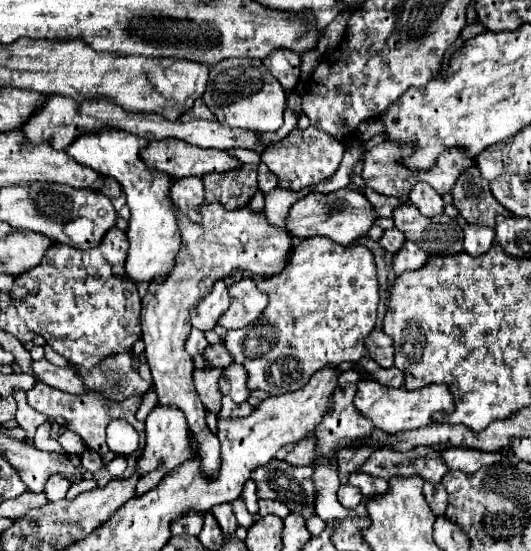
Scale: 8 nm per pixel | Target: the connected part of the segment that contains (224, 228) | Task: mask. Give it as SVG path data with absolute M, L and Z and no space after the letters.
M202 204L200 206L202 224L194 224L192 220L188 220L188 216L184 216L176 206L174 206L174 212L176 212L178 226L182 232L182 248L176 256L176 264L174 264L172 272L168 272L164 282L148 286L148 292L142 298L142 340L146 344L146 360L148 360L148 366L154 376L154 390L158 394L160 404L174 404L184 412L192 438L198 440L198 454L202 456L202 472L206 476L216 476L220 470L220 442L218 442L216 434L212 434L206 426L206 408L192 382L194 364L184 348L188 332L192 330L190 312L212 290L212 284L216 280L224 280L226 276L234 274L236 270L242 270L246 274L246 278L254 278L254 280L258 280L258 276L270 278L270 276L280 274L288 264L288 256L292 254L294 236L286 228L272 226L266 220L264 212L254 212L248 206L238 208L238 210L224 210L222 204Z

